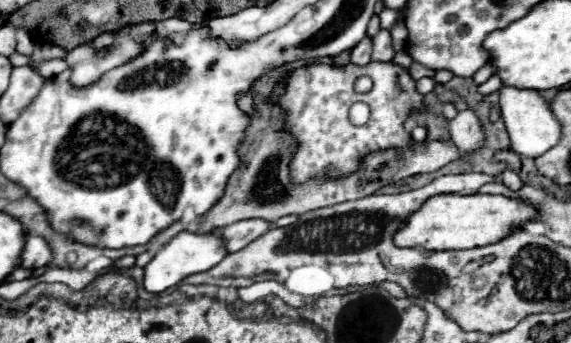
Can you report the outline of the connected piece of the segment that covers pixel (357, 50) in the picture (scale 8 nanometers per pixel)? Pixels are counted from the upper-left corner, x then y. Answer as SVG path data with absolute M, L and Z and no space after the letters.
M364 37L364 39L352 49L350 63L352 63L352 65L368 65L368 63L370 63L370 53L372 53L370 37Z

